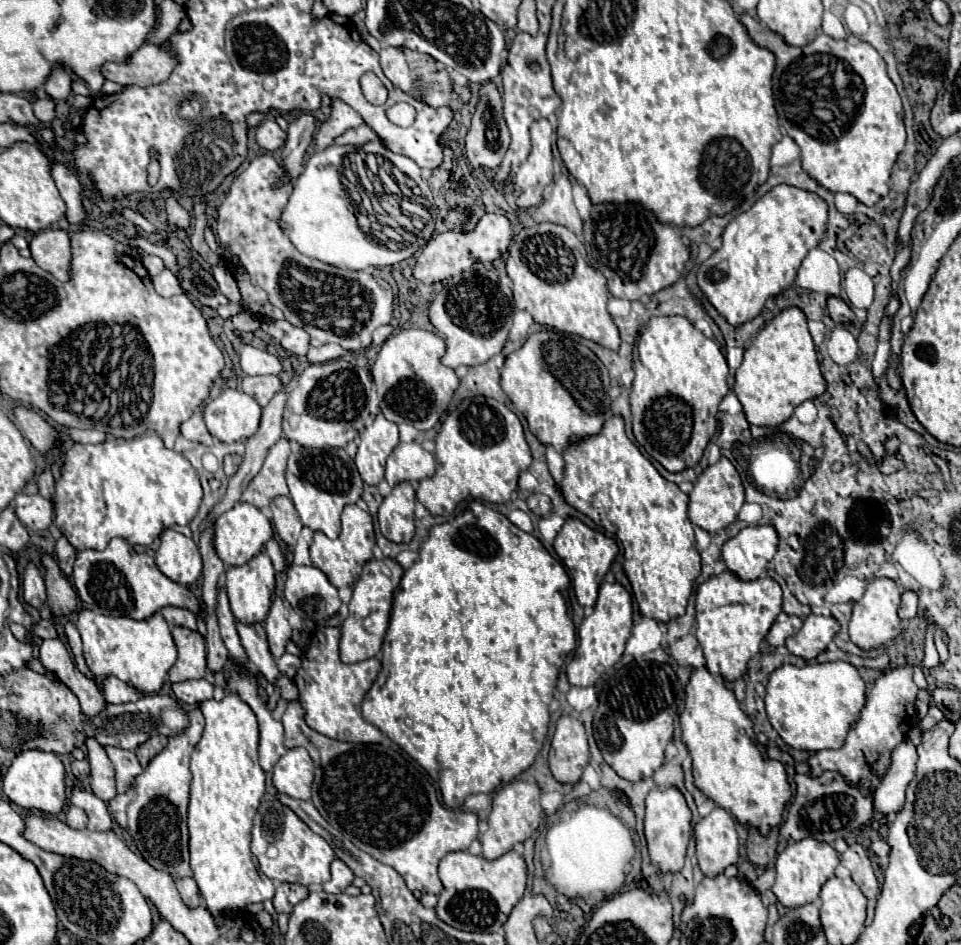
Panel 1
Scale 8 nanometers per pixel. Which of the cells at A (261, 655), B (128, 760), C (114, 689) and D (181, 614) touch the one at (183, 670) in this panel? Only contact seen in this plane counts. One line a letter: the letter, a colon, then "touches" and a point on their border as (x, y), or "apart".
A: apart
B: apart
C: apart
D: touches (183, 626)

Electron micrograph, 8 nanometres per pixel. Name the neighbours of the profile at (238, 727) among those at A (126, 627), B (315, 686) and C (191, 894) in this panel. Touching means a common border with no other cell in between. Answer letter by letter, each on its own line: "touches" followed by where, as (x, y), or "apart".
A: apart
B: apart
C: touches (198, 889)

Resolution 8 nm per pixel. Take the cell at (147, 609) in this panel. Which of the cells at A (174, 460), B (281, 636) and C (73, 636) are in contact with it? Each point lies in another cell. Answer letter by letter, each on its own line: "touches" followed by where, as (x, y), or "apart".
A: touches (107, 545)
B: apart
C: apart

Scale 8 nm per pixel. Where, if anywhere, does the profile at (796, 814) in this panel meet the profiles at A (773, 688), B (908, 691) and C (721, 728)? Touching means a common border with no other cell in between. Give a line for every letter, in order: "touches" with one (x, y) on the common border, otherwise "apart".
A: apart
B: touches (844, 781)
C: touches (786, 808)

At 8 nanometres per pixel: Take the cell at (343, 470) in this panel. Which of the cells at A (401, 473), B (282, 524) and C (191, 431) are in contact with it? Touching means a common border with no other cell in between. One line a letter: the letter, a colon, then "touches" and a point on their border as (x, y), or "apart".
A: apart
B: touches (296, 511)
C: apart

